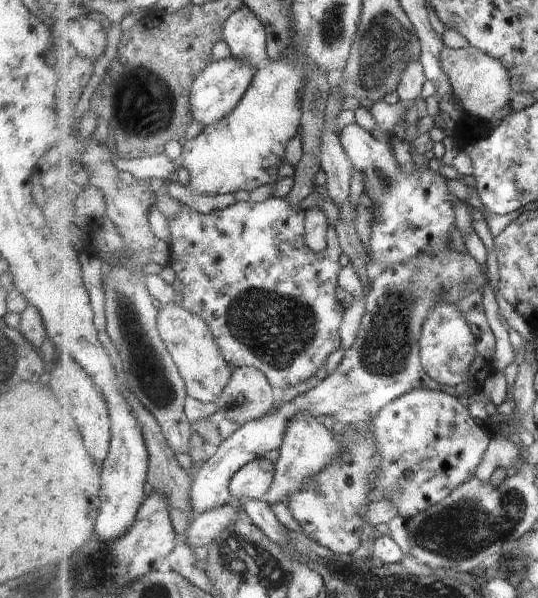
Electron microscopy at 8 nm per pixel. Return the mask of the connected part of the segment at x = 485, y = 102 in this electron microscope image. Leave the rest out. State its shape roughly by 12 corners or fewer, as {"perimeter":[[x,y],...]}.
{"perimeter":[[471,45],[440,56],[454,96],[491,120],[511,105],[512,72]]}

